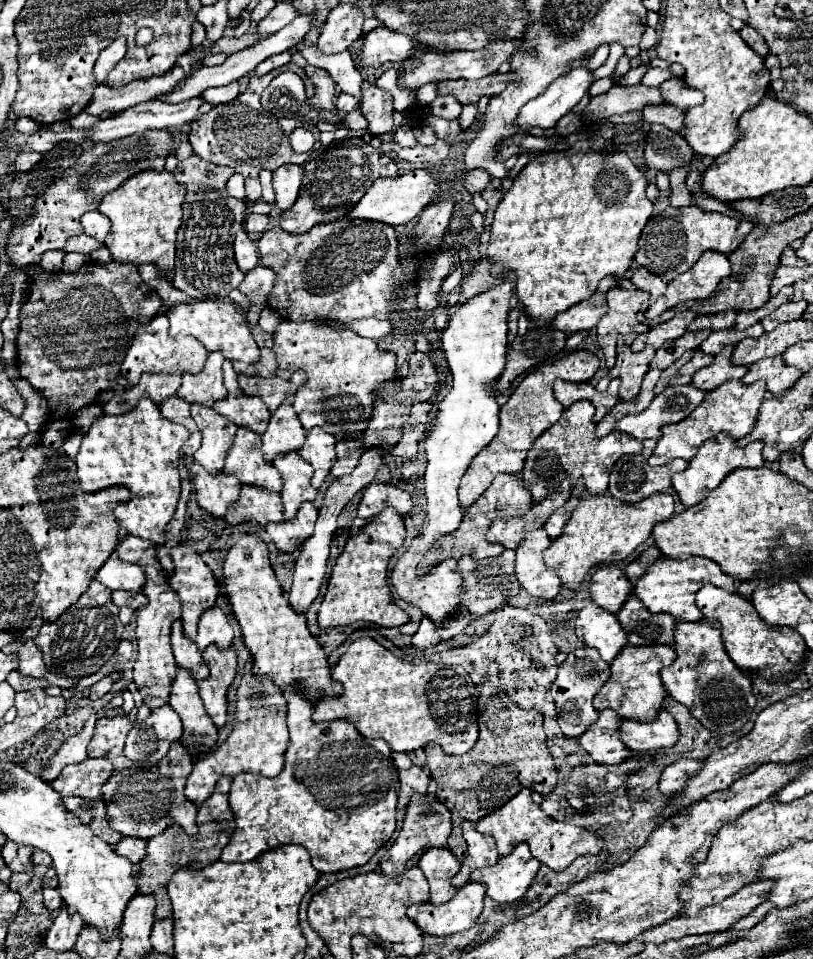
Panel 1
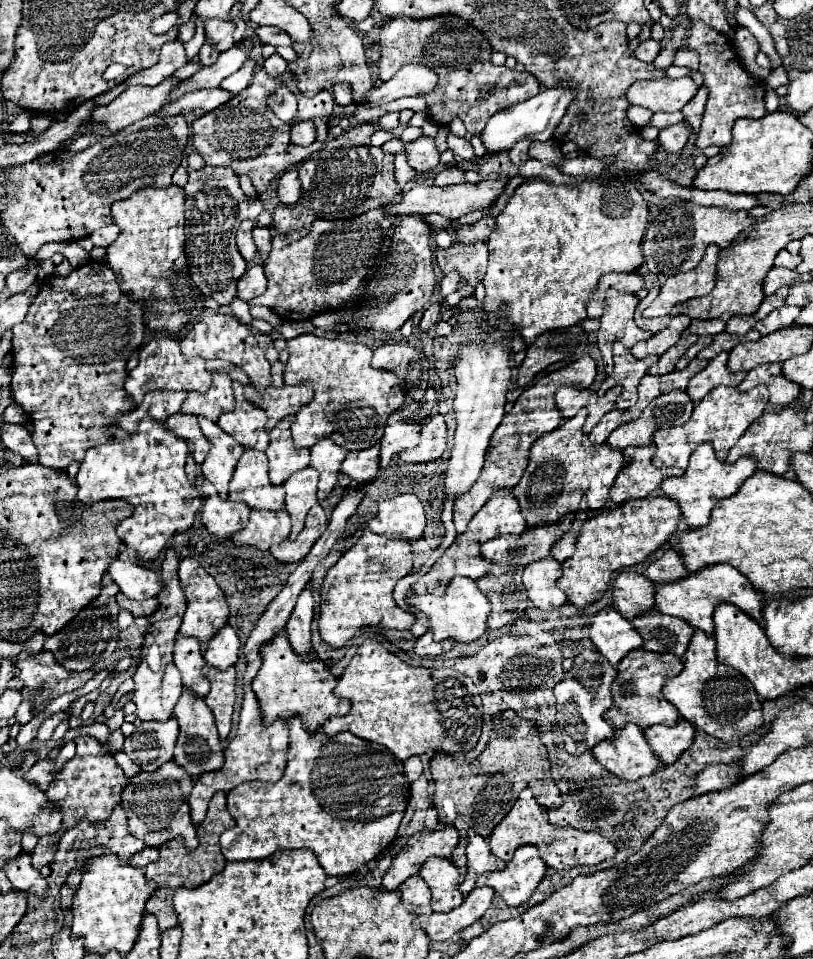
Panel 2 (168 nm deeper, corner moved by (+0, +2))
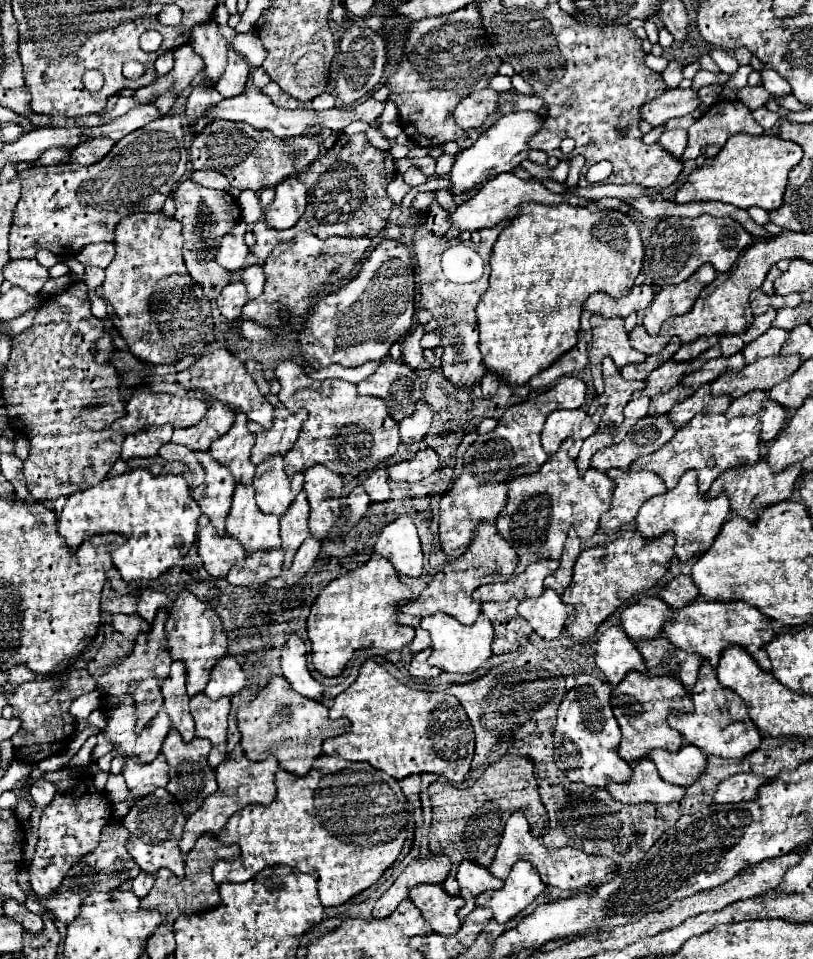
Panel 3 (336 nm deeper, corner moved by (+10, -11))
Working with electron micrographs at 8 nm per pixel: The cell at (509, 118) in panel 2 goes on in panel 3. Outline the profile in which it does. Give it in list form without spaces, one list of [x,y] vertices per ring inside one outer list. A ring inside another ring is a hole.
[[[510,112],[504,114],[496,124],[492,124],[476,142],[474,146],[462,150],[452,166],[454,174],[450,172],[450,192],[460,194],[468,192],[470,188],[478,186],[480,182],[486,182],[488,178],[498,176],[500,172],[512,172],[526,156],[528,156],[528,142],[530,138],[544,126],[546,118],[536,112]]]

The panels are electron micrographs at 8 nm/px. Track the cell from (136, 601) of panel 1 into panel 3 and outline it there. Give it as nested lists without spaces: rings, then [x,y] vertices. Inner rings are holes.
[[[114,614],[112,626],[120,634],[124,634],[128,640],[134,640],[138,636],[138,632],[150,630],[150,624],[146,620],[142,620],[138,614]]]

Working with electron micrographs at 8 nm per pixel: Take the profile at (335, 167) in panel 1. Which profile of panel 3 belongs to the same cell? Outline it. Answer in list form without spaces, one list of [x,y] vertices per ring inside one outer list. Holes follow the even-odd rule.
[[[364,132],[352,136],[340,134],[330,150],[320,154],[308,166],[308,170],[296,174],[296,178],[308,190],[308,206],[304,216],[298,220],[296,226],[288,230],[274,230],[266,222],[254,224],[254,254],[260,260],[266,260],[276,244],[292,240],[302,230],[318,236],[320,240],[326,240],[330,236],[378,236],[378,232],[386,226],[388,216],[392,212],[392,202],[386,194],[386,186],[394,176],[396,170],[390,152],[374,148]]]

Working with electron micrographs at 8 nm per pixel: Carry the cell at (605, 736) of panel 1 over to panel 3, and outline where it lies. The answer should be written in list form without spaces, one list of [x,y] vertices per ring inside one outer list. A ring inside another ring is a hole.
[[[650,758],[634,760],[632,778],[622,784],[610,782],[606,786],[606,790],[624,804],[640,804],[640,802],[668,804],[668,802],[678,802],[684,796],[682,786],[668,784],[660,778],[660,774]]]

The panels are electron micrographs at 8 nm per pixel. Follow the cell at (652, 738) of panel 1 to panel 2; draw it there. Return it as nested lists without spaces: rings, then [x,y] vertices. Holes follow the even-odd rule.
[[[678,721],[674,727],[664,725],[652,725],[650,729],[644,729],[644,735],[656,755],[666,763],[672,765],[680,755],[692,747],[696,737],[696,727],[688,725],[688,721]]]

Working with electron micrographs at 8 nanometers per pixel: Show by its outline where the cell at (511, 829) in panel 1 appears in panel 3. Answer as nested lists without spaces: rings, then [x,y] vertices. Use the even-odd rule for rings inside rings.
[[[512,812],[510,820],[506,822],[506,826],[502,830],[498,848],[494,852],[494,860],[490,862],[488,870],[494,876],[504,880],[506,874],[510,874],[510,868],[514,866],[514,862],[518,862],[518,860],[528,860],[540,872],[540,878],[542,878],[544,884],[558,886],[562,890],[576,890],[576,888],[584,888],[584,886],[600,886],[602,880],[606,878],[606,874],[616,870],[616,866],[614,866],[614,862],[610,862],[610,858],[592,856],[592,854],[586,854],[580,848],[560,848],[560,850],[546,848],[542,838],[534,836],[530,832],[526,816]]]

